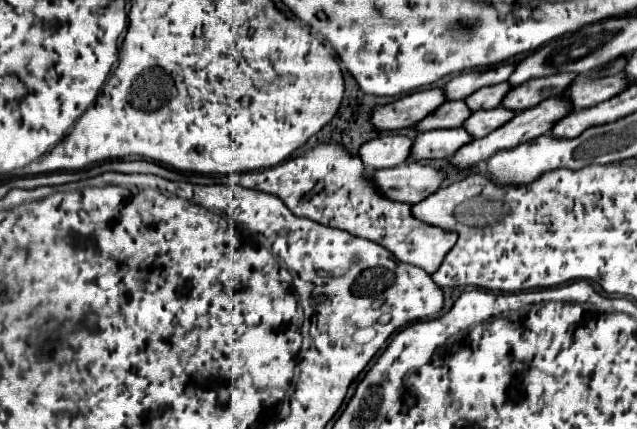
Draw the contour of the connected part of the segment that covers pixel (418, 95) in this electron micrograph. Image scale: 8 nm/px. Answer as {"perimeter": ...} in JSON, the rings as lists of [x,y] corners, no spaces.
{"perimeter":[[[428,88],[418,90],[408,96],[402,96],[390,104],[376,106],[372,110],[370,122],[378,130],[400,130],[410,128],[418,120],[426,118],[432,110],[436,110],[440,104],[444,104],[444,92],[442,88]]]}

